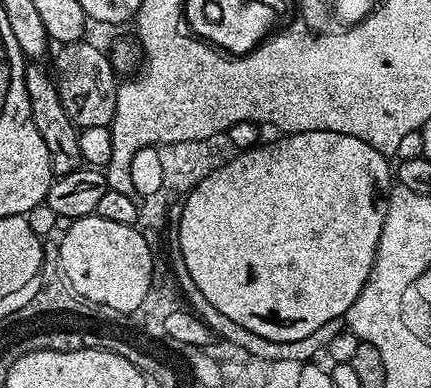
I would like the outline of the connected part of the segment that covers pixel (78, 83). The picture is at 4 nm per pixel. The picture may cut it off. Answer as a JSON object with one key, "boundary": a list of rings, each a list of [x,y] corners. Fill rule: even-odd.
{"boundary":[[[87,39],[75,40],[69,44],[59,45],[56,52],[54,79],[56,89],[62,98],[66,114],[76,123],[76,127],[109,126],[114,118],[118,73],[108,58],[108,53],[96,44],[88,44]]]}

